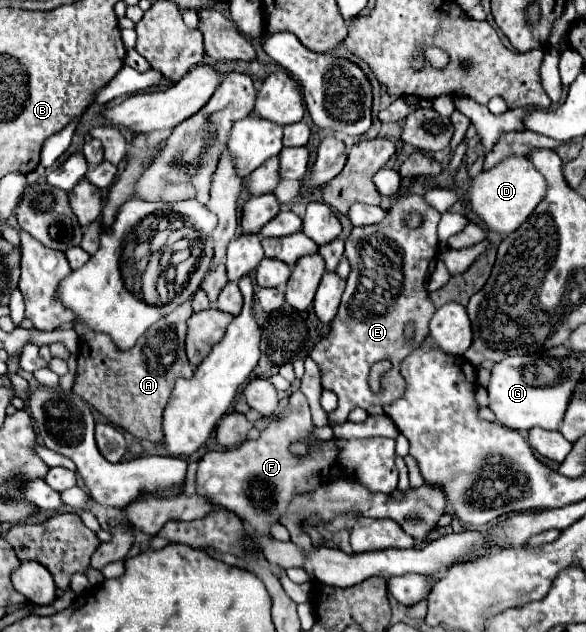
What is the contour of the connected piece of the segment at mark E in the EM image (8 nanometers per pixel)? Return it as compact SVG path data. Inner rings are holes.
M394 194L390 196L390 208L382 222L352 228L350 236L344 240L344 256L350 262L346 290L338 314L330 324L330 334L310 352L310 358L314 358L322 370L322 386L338 396L338 408L330 412L330 422L346 422L348 412L356 406L364 408L368 414L382 414L382 404L391 404L404 394L406 382L400 374L400 364L424 340L428 322L436 310L424 290L424 276L430 258L438 254L438 220L440 212L428 206L424 196ZM406 212L422 212L422 226L402 226L402 214ZM408 324L414 324L414 336L420 336L420 340L404 336ZM380 360L389 360L393 367L382 377L382 390L374 394L368 388L368 372L370 366Z

